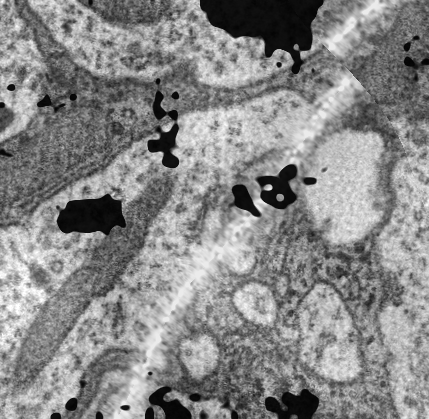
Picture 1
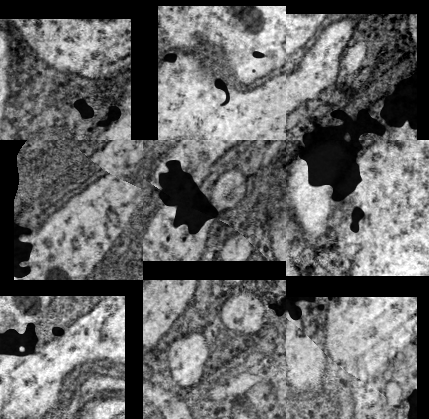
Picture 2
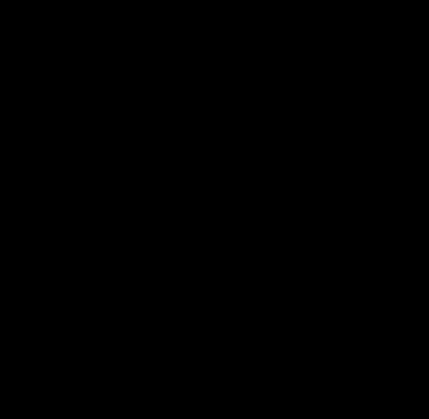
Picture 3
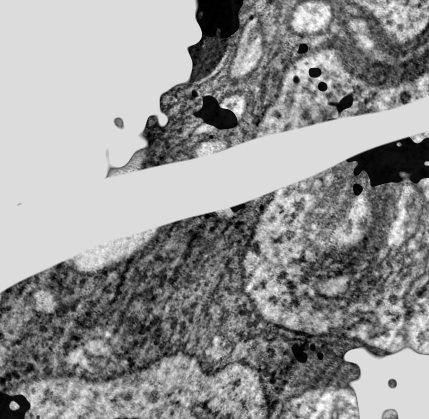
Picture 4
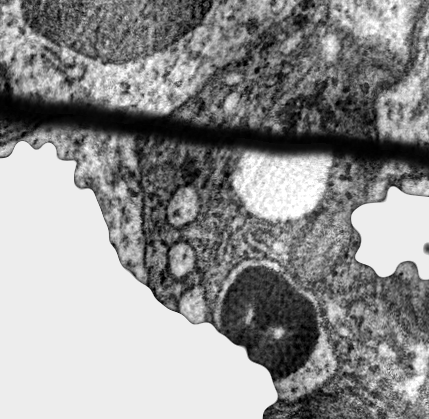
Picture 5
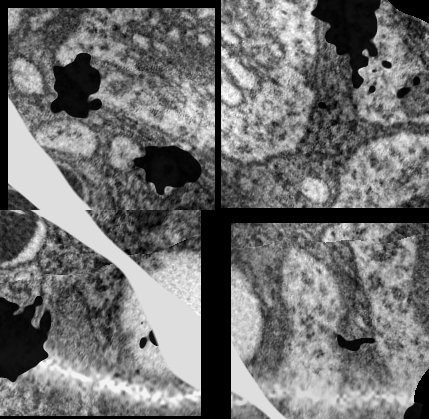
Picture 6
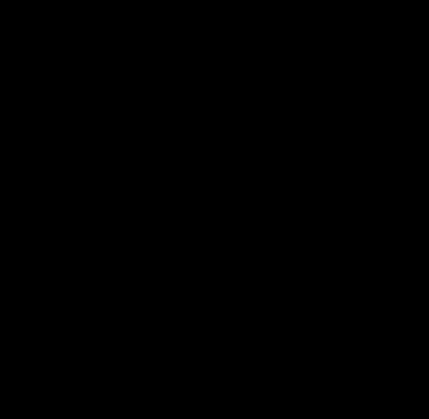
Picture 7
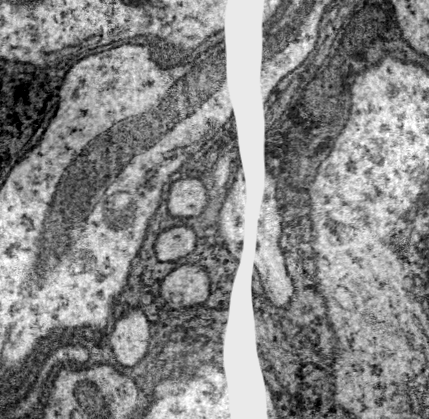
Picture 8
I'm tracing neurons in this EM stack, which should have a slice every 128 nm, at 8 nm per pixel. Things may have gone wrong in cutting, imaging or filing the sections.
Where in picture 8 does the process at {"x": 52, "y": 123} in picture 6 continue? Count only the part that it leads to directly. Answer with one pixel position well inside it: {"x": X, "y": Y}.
{"x": 186, "y": 287}

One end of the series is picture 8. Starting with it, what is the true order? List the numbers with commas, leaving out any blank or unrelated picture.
8, 2, 1, 5, 4, 6

